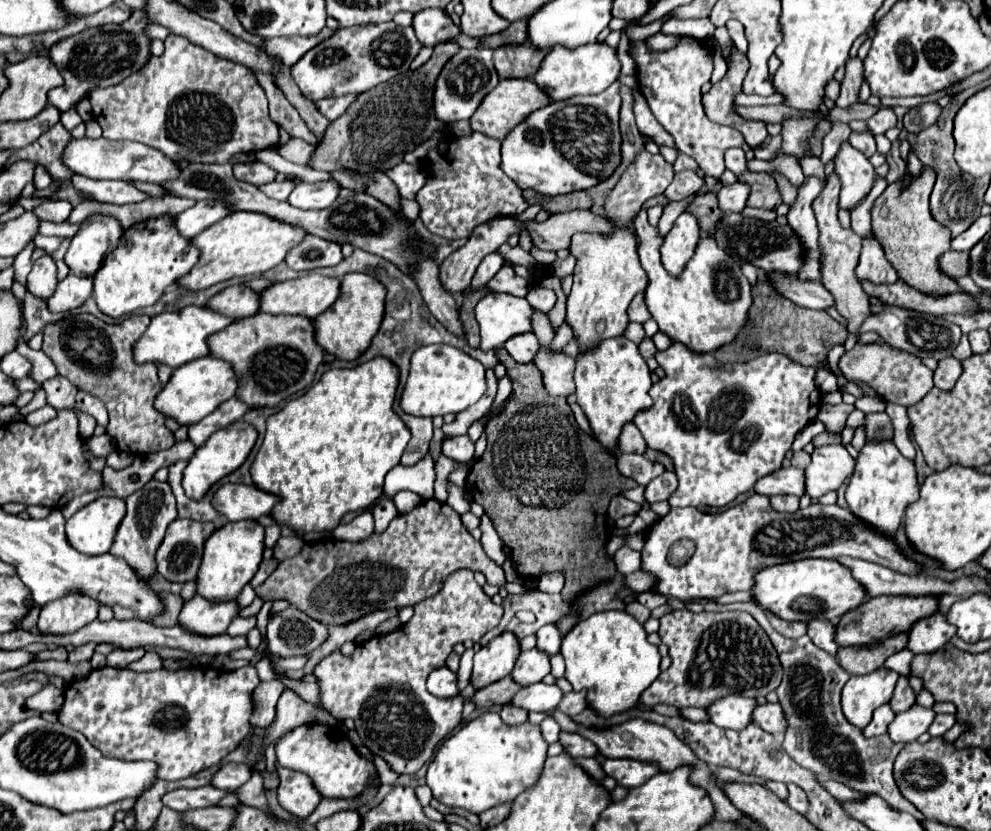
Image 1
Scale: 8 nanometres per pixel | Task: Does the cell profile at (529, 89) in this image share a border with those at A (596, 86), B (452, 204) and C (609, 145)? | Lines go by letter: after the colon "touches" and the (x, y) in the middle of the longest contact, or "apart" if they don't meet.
A: touches (541, 89)
B: touches (487, 135)
C: touches (526, 118)

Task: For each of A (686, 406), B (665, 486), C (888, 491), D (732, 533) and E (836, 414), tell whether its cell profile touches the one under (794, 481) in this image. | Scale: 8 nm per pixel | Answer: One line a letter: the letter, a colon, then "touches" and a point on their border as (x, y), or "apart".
A: touches (765, 475)
B: apart
C: apart
D: touches (762, 494)
E: apart

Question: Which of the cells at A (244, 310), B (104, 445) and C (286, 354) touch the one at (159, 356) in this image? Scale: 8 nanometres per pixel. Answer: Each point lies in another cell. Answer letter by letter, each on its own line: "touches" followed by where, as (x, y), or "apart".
A: touches (220, 313)
B: apart
C: touches (213, 334)

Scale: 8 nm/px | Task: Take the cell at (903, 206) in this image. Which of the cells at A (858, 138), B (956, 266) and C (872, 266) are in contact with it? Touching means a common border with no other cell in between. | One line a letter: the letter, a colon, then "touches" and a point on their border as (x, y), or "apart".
A: apart
B: touches (940, 270)
C: touches (886, 257)

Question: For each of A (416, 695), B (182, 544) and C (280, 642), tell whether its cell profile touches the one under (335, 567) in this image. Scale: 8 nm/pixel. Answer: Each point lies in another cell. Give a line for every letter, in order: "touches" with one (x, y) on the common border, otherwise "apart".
A: touches (443, 583)
B: apart
C: touches (309, 615)

